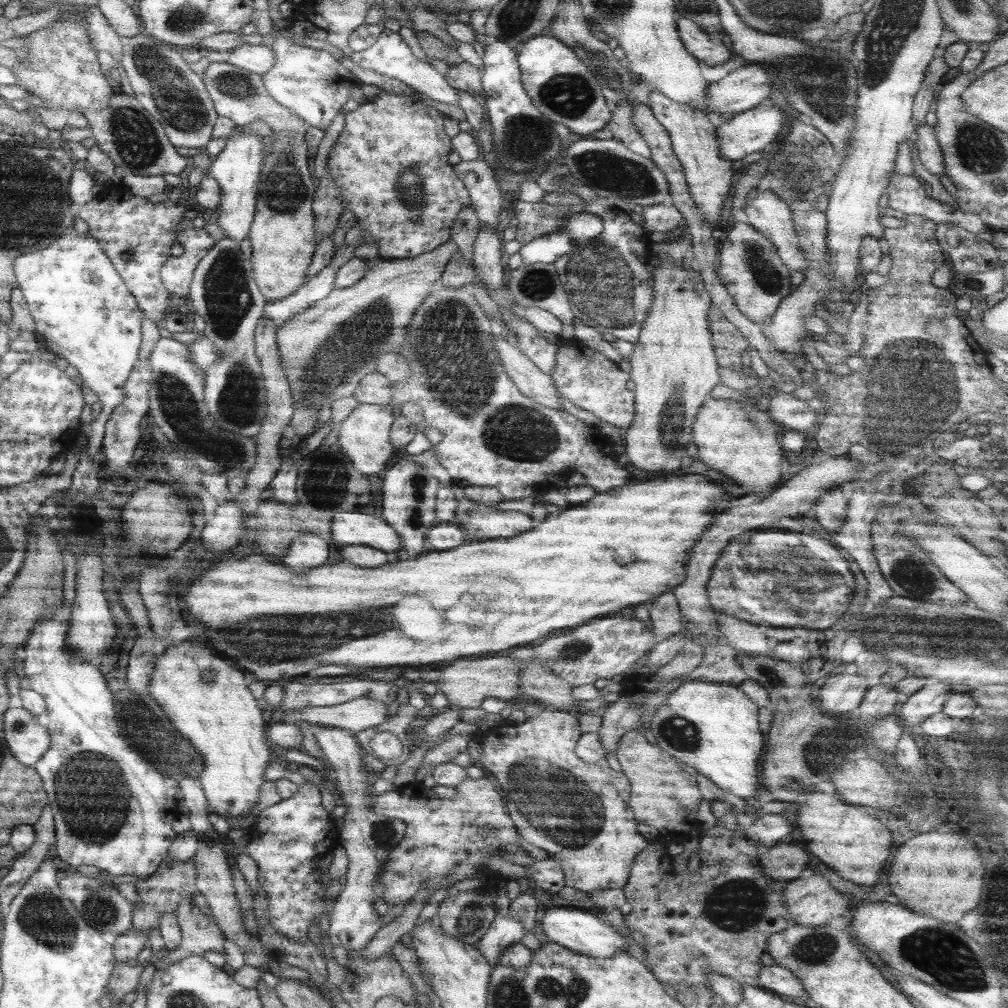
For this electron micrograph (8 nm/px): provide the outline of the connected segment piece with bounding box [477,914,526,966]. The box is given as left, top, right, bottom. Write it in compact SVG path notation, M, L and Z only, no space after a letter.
M498 914L491 922L486 934L477 944L477 949L491 966L498 966L498 959L509 946L516 944L526 934L524 927L509 914Z

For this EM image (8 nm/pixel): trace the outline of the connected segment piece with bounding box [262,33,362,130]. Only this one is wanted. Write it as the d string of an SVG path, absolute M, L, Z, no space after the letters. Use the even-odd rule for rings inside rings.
M280 33L275 34L271 45L275 61L273 67L262 75L265 89L270 96L297 114L308 126L326 130L332 118L340 115L340 110L351 98L350 90L360 86L360 79L346 69L338 57L328 51L297 45Z

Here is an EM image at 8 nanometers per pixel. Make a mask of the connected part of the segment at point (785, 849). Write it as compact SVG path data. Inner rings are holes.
M774 846L760 854L760 868L766 876L772 880L780 880L780 883L786 883L786 880L794 880L806 866L808 866L808 854L800 846Z

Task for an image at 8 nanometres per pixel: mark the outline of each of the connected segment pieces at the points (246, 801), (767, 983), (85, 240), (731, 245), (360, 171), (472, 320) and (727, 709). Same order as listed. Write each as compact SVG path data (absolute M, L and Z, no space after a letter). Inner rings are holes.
M184 642L184 644L180 644L180 646L168 646L168 650L164 650L164 652L156 658L156 666L154 666L154 672L152 672L149 682L150 684L148 684L147 688L148 694L150 694L150 696L156 700L156 704L166 712L166 716L168 716L170 722L172 722L172 726L174 726L180 734L184 734L186 739L189 740L189 743L201 754L205 765L204 772L200 773L200 784L202 784L202 790L204 790L204 794L206 794L207 804L216 808L214 814L222 816L226 823L229 818L232 818L232 820L241 820L241 818L246 817L252 812L252 809L257 803L258 788L265 782L263 774L268 763L270 763L272 750L267 743L268 720L266 720L266 716L260 708L259 702L252 696L250 689L248 689L249 682L246 682L244 674L242 674L240 670L236 670L234 666L230 666L226 660L214 656L210 648L206 648L206 646L202 646L202 644L194 644L194 642Z
M778 965L763 966L757 975L757 986L780 996L805 996L805 990L793 972Z
M74 229L57 236L40 252L26 252L17 256L13 264L17 286L11 292L11 324L19 330L34 332L42 346L56 357L64 358L69 366L77 371L83 386L88 387L98 396L102 410L98 418L91 422L87 435L87 450L90 456L102 450L106 421L118 405L124 401L124 383L136 364L142 341L141 322L143 314L136 299L128 290L108 255L99 245L99 241L89 233L81 235Z
M735 222L728 230L728 236L720 250L720 267L717 275L724 283L738 310L753 323L767 323L779 302L792 293L788 267L778 256L777 248L753 226Z
M393 91L382 92L372 100L367 100L360 104L358 108L349 113L345 113L344 129L338 140L333 145L327 158L327 170L333 176L335 185L339 188L343 210L352 210L356 218L356 225L359 226L362 234L362 242L376 242L378 244L379 256L384 261L394 261L398 259L410 259L422 253L432 252L436 247L448 242L451 238L451 228L456 220L457 214L462 212L467 206L471 206L471 200L467 193L465 184L457 177L453 170L453 165L448 161L448 154L453 152L451 148L450 133L446 127L446 115L434 107L430 107L423 100L421 93L414 91L410 95L401 95ZM424 173L428 174L428 180L432 182L446 182L445 184L422 184L420 180L424 178Z
M436 287L416 308L407 326L408 340L402 344L399 356L408 362L410 376L403 381L391 381L392 400L389 406L400 408L412 402L422 408L423 420L428 427L436 428L442 434L442 441L433 446L438 464L444 466L450 478L460 482L462 488L498 488L502 494L510 494L502 496L504 500L520 500L518 494L524 494L526 488L532 492L550 490L550 486L556 486L558 480L564 480L570 472L580 472L596 492L608 492L624 486L628 472L616 462L621 456L612 446L612 437L604 436L602 431L598 432L598 427L586 425L563 410L556 411L537 404L523 396L508 378L492 348L494 335L490 321L470 288Z
M690 681L681 684L676 692L669 694L667 699L664 700L664 702L653 712L649 722L649 731L654 735L655 744L664 750L664 752L672 755L680 762L684 762L686 766L695 768L698 773L704 775L707 779L710 779L718 788L745 799L748 798L748 796L756 796L756 794L762 793L760 770L761 761L763 760L762 750L764 750L764 736L762 736L763 732L758 728L758 713L758 706L756 706L752 700L748 700L748 696L744 694L744 691L741 688L707 682Z

